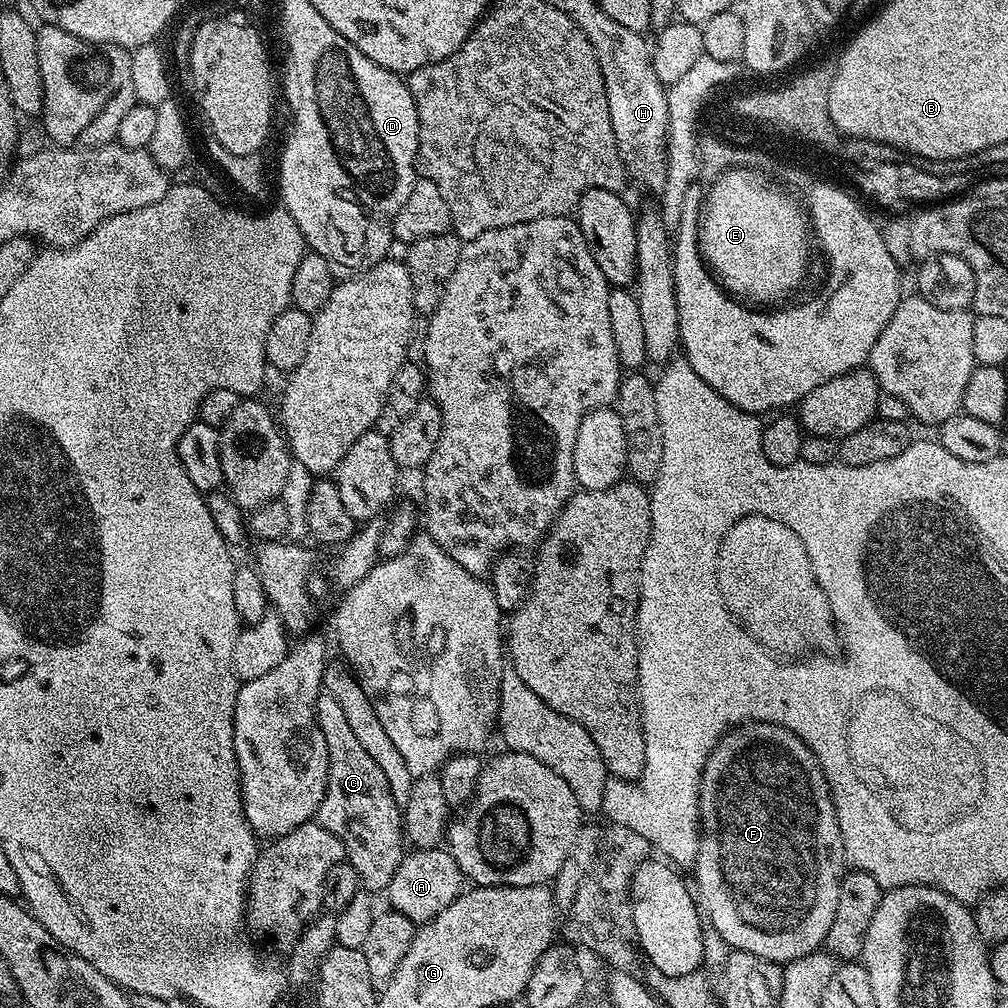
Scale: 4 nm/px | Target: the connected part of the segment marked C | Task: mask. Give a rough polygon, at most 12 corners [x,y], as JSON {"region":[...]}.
{"region":[[321,694],[328,788],[314,817],[348,850],[394,843],[402,809],[382,770]]}

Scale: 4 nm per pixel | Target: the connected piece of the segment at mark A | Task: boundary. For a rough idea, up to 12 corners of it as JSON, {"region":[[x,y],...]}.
{"region":[[447,847],[391,869],[391,911],[419,926],[465,891]]}

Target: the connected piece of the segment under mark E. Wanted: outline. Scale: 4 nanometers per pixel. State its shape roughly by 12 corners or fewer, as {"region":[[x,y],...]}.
{"region":[[746,170],[707,189],[701,257],[724,290],[776,302],[808,224]]}

